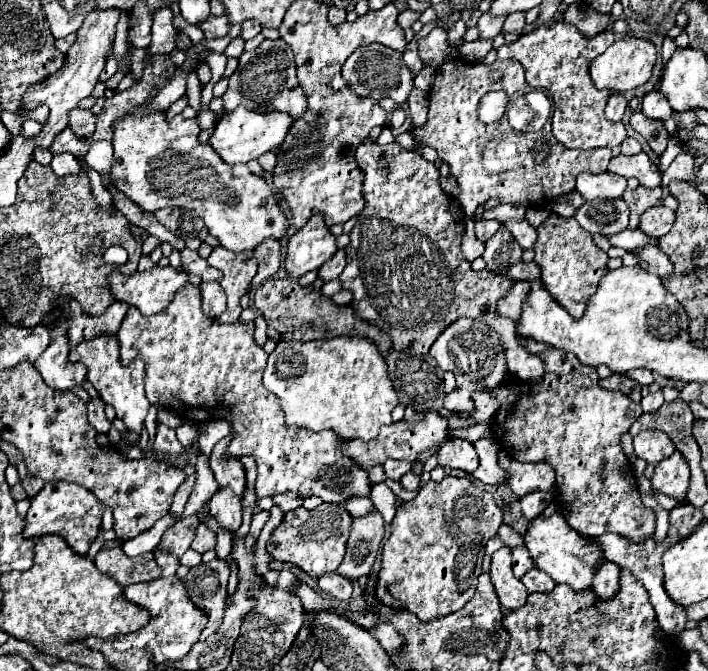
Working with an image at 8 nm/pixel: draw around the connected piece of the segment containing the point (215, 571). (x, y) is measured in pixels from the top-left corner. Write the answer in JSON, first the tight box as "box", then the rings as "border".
{"box":[183,558,229,640],"border":[[[217,558],[213,562],[201,562],[193,566],[191,572],[183,578],[189,598],[195,602],[195,606],[209,614],[209,622],[201,634],[201,640],[207,640],[207,636],[211,636],[221,624],[227,598],[227,578],[229,566]]]}

